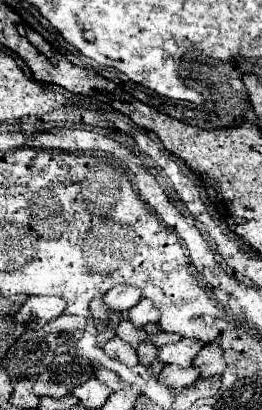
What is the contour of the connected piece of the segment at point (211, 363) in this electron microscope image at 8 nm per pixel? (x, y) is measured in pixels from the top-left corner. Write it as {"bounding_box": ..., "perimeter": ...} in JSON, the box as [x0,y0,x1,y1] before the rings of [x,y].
{"bounding_box":[194,343,224,377],"perimeter":[[[210,343],[202,347],[202,351],[194,359],[194,367],[200,371],[200,377],[220,377],[224,373],[224,359],[222,359],[222,349],[216,343]]]}

